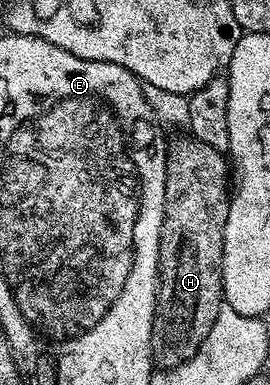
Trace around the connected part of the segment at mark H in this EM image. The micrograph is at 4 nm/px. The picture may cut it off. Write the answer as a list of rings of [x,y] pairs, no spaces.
[[[182,134],[179,140],[169,141],[166,152],[166,185],[164,186],[164,222],[162,223],[162,237],[160,238],[160,250],[158,251],[158,307],[154,313],[154,325],[152,326],[152,346],[154,347],[154,359],[159,369],[174,368],[186,360],[190,360],[196,354],[198,347],[208,337],[216,322],[217,315],[224,307],[222,298],[222,255],[224,254],[224,226],[228,222],[228,210],[232,195],[231,185],[228,183],[228,160],[223,153],[218,152],[208,142],[200,142],[196,137]]]

